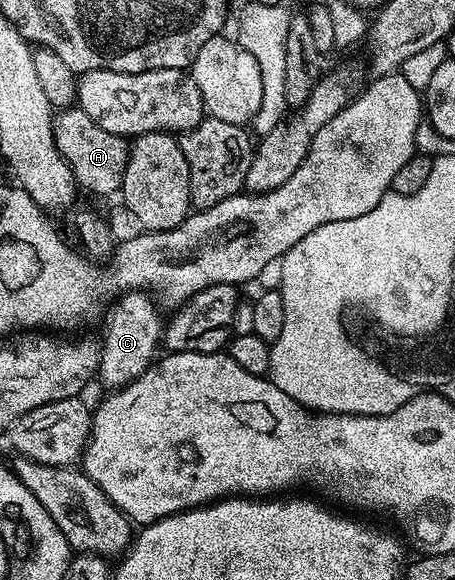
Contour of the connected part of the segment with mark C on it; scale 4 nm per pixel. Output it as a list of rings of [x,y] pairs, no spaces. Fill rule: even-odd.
[[[124,292],[110,303],[106,311],[107,323],[103,326],[101,337],[97,378],[108,386],[108,391],[114,392],[121,386],[127,386],[153,364],[155,345],[160,345],[165,322],[162,317],[159,319],[160,307],[153,298],[151,303],[151,298],[152,295],[147,292]]]

